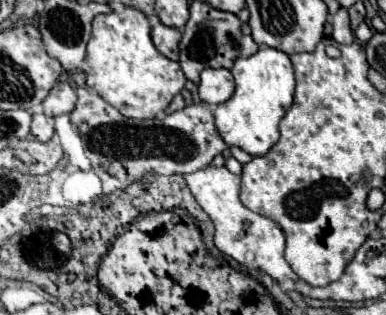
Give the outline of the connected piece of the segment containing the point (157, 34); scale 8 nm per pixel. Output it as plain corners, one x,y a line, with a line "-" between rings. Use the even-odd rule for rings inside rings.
158,24
152,28
152,42
154,46
170,60
178,60
178,42
180,42
180,30

